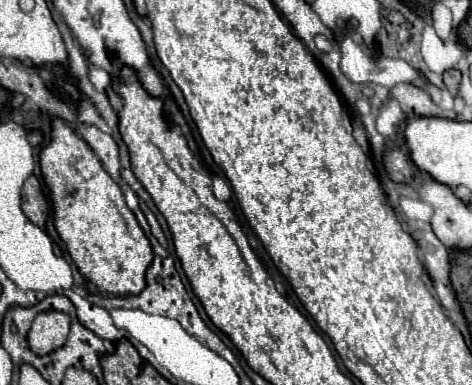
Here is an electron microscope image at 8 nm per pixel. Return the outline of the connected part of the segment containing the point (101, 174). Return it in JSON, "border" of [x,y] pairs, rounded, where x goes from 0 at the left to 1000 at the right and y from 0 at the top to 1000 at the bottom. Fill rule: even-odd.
{"border":[[[114,306],[110,312],[110,369],[89,390],[85,431],[89,431],[89,457],[97,468],[97,483],[106,494],[119,603],[140,629],[144,655],[148,655],[157,686],[165,691],[165,701],[174,706],[174,717],[216,758],[254,764],[254,769],[292,764],[305,748],[305,706],[322,675],[322,639],[318,639],[314,618],[305,613],[301,592],[292,587],[288,561],[267,535],[250,478],[216,436],[208,405],[157,343],[153,327],[144,327],[127,306]]]}

